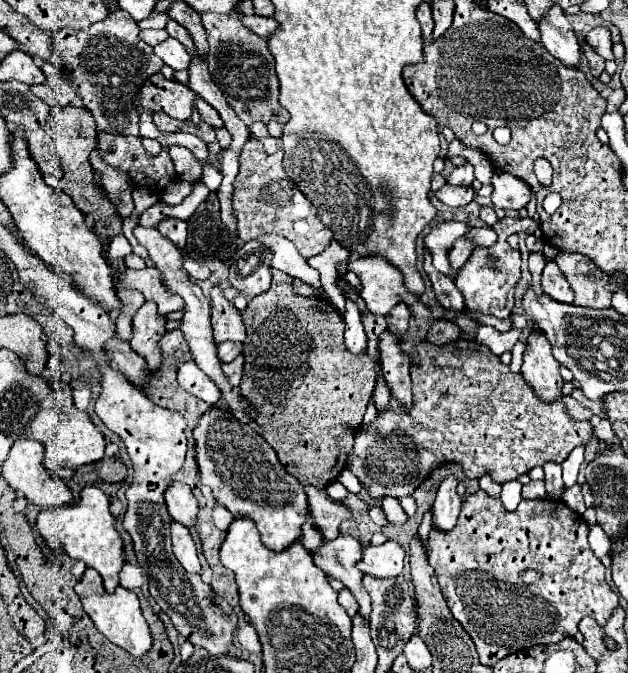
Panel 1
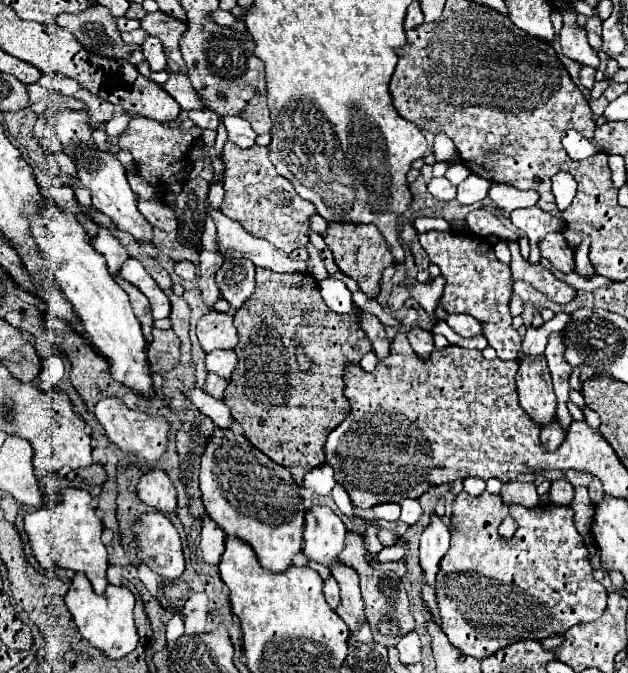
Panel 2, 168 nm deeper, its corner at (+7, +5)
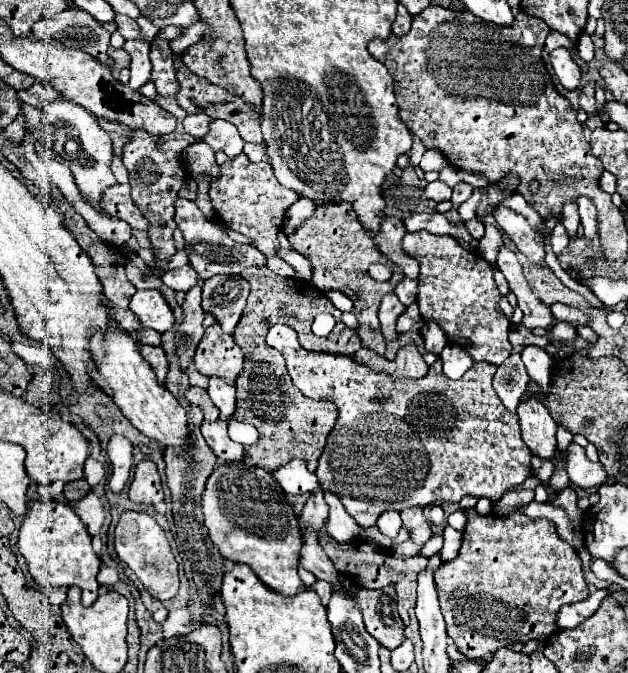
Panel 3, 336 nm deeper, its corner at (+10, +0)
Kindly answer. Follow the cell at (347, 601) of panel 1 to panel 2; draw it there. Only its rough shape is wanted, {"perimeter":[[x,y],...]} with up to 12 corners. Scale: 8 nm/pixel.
{"perimeter":[[335,578],[323,582],[327,604],[335,610],[339,604],[339,584]]}

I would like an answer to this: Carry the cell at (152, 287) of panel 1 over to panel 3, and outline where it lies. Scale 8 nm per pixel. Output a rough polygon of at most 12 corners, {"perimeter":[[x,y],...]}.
{"perimeter":[[138,289],[130,309],[142,327],[164,333],[174,313],[156,289]]}

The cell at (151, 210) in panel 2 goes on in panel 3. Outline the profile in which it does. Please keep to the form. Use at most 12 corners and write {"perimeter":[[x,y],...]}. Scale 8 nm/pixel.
{"perimeter":[[130,185],[104,191],[102,207],[132,229],[148,229],[148,221],[130,197]]}

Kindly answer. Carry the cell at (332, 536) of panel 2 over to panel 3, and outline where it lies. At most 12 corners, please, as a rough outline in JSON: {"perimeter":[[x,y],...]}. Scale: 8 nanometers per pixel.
{"perimeter":[[316,489],[300,513],[300,531],[326,533],[328,505]]}

